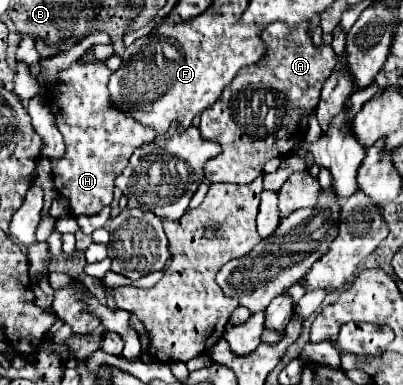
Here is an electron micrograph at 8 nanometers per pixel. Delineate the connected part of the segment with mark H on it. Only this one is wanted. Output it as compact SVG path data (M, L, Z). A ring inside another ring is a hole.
M102 62L72 64L50 86L56 126L66 142L66 154L52 164L52 176L56 190L70 200L70 212L74 216L98 214L108 206L112 202L114 180L126 168L132 152L138 146L150 144L156 136L154 130L144 128L132 118L126 120L122 112L110 108L106 88L110 74Z

